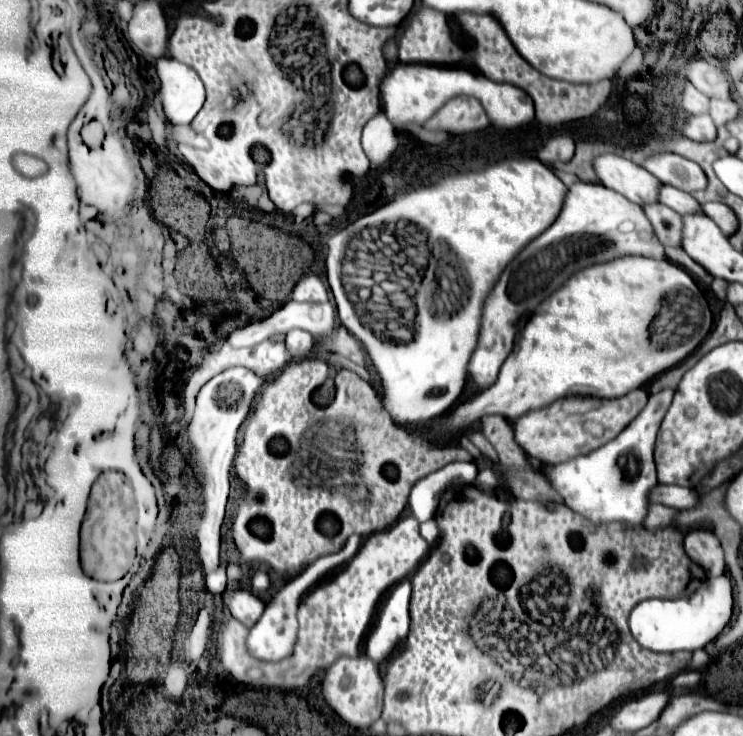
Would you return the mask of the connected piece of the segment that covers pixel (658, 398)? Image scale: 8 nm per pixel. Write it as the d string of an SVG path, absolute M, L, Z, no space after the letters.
M663 389L649 395L647 407L625 427L619 437L607 445L591 451L589 455L575 457L571 461L545 469L545 477L563 497L565 505L587 517L593 523L633 523L641 525L649 507L649 489L657 485L657 471L653 463L653 445L659 425L671 405L674 391Z

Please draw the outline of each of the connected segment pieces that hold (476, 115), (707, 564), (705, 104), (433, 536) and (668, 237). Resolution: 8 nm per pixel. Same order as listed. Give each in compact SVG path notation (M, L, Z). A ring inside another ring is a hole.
M459 95L431 119L427 121L425 129L445 129L451 133L469 133L469 131L479 131L489 125L489 117L479 103L479 99L469 97L469 95Z
M693 529L685 535L685 551L695 561L707 577L717 577L725 573L725 559L723 547L719 539L707 529Z
M686 76L686 85L683 92L682 107L686 112L691 113L689 117L693 115L709 115L710 97L701 93Z
M435 517L429 519L427 525L421 525L421 535L423 535L423 539L429 541L429 543L435 543L435 541L437 541L437 537L439 537L439 527L437 527Z
M655 203L655 205L645 205L645 215L649 217L657 239L665 247L681 247L681 235L683 235L683 217L669 209L667 205Z

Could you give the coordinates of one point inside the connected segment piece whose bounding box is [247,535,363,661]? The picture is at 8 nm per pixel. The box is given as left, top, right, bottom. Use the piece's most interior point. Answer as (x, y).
(274, 636)

